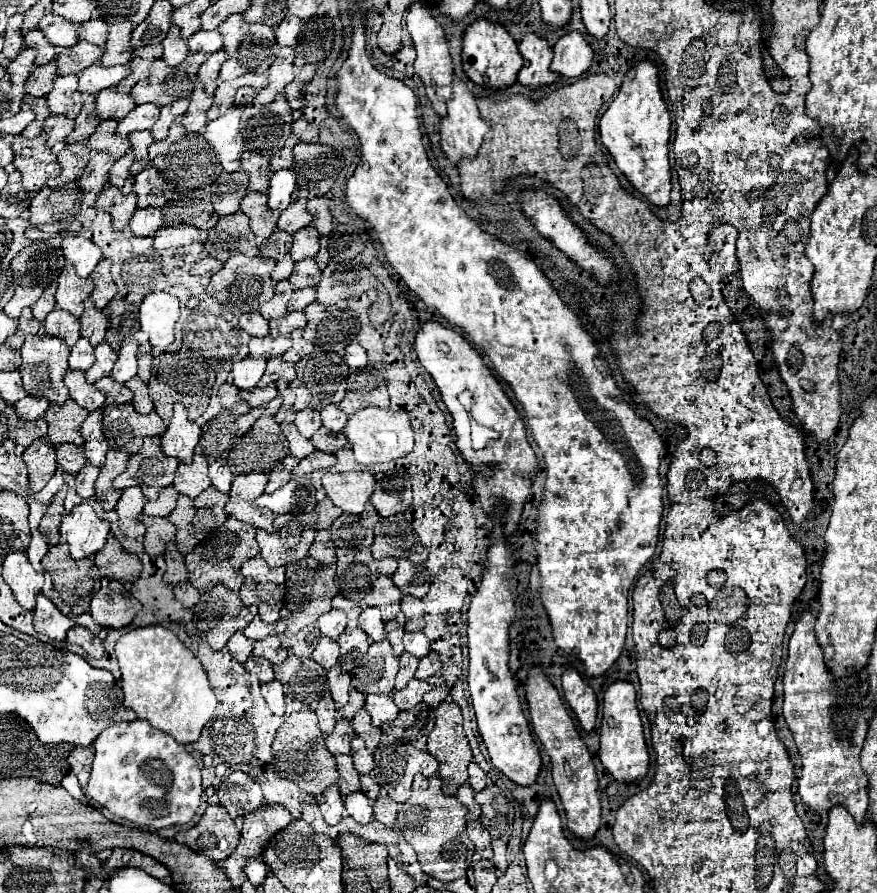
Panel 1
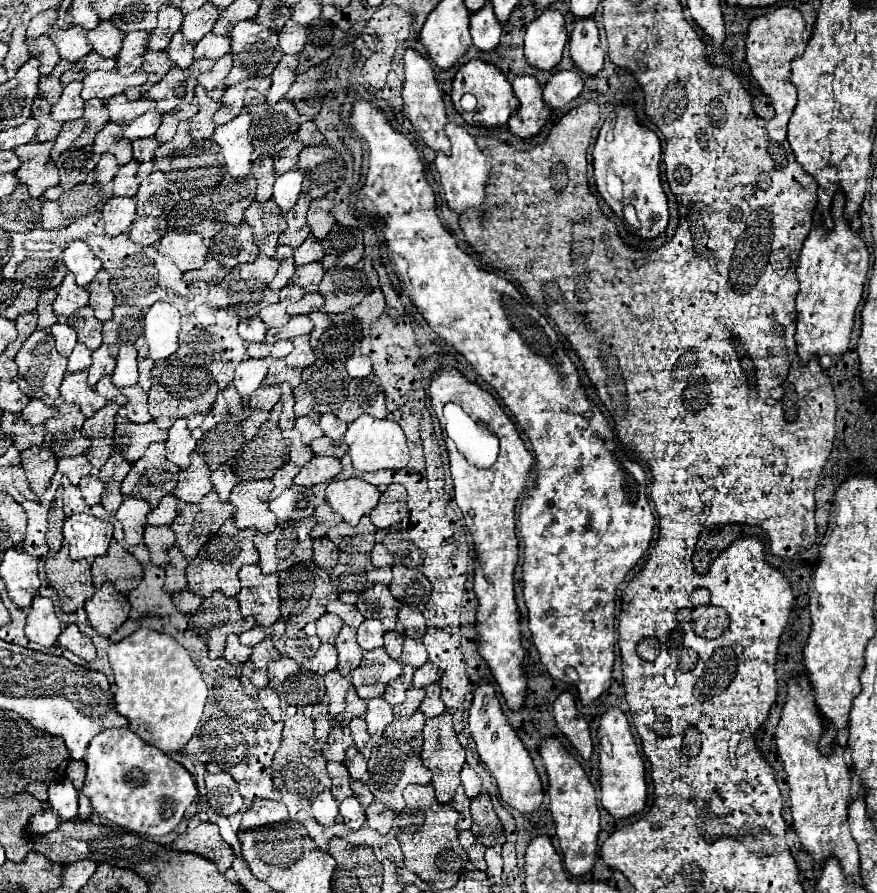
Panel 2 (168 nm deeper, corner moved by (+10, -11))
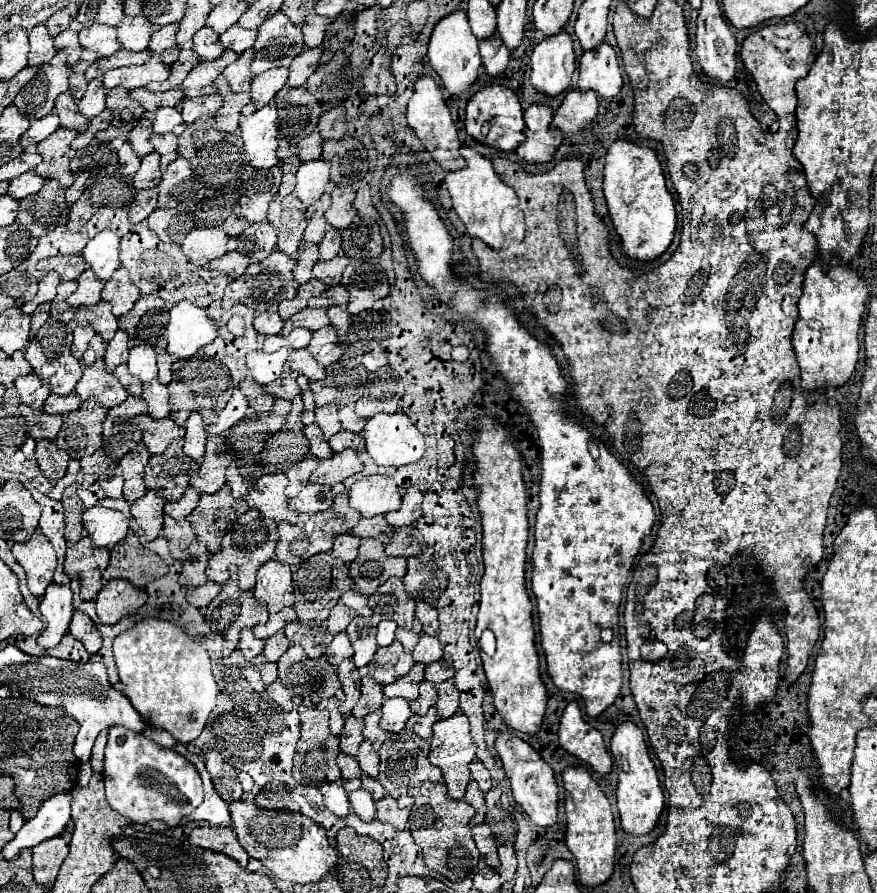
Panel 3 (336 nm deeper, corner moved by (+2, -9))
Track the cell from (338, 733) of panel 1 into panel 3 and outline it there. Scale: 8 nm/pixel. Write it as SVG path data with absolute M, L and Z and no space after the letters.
M353 715L347 717L345 721L345 727L341 731L341 751L347 753L347 755L357 755L359 751L359 745L363 741L363 735L361 735L361 729L363 729L363 719L355 719Z

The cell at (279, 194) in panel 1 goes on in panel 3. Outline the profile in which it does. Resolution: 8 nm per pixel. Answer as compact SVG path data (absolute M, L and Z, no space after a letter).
M315 159L299 167L295 193L305 205L313 205L325 193L325 187L329 185L329 167L331 163L327 159Z

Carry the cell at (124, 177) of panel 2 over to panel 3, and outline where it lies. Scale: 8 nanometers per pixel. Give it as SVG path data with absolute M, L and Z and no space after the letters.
M149 153L143 157L139 171L133 177L133 187L135 189L149 189L157 187L161 183L161 167L159 167L159 153Z

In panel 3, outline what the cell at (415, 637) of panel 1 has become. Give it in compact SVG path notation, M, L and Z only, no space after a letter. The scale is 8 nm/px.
M421 635L419 643L415 645L413 649L413 659L417 663L423 663L423 665L429 665L433 661L439 661L443 657L443 649L439 645L439 639L437 637L431 637L431 635Z

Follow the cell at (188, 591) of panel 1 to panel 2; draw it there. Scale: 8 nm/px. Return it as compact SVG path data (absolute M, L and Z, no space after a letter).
M183 589L183 591L179 591L179 593L173 593L171 599L173 599L175 607L177 607L181 613L193 613L193 611L199 607L199 603L203 601L201 597L197 597L195 593L191 593L189 589Z

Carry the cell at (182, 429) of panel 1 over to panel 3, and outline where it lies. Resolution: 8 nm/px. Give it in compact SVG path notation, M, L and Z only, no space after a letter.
M191 413L191 417L187 419L185 423L185 453L191 457L191 459L199 459L203 457L205 453L205 425L201 421L201 415L199 413Z

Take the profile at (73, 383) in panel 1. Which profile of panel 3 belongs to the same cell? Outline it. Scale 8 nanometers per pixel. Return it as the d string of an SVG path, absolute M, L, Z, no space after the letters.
M97 359L93 365L87 365L83 369L83 377L75 387L75 393L83 401L95 397L107 409L121 405L127 399L125 387L113 377L113 373L107 373L103 359Z

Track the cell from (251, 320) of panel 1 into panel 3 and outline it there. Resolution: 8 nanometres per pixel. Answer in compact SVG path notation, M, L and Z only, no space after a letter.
M270 307L271 311L267 311L267 313L261 313L255 317L255 329L259 331L259 333L267 333L267 335L277 335L281 332L283 328L284 321L278 314L277 307Z

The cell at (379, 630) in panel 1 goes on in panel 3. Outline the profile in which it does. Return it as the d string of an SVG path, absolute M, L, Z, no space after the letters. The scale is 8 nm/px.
M381 621L379 627L377 627L377 643L379 647L387 647L395 641L395 621Z

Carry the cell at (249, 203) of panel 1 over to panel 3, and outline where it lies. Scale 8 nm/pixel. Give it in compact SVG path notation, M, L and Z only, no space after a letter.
M295 193L275 199L269 205L267 219L277 229L277 235L279 235L277 249L279 251L293 255L299 249L303 231L307 227L305 209L307 209L307 205L303 201L299 201L299 197Z

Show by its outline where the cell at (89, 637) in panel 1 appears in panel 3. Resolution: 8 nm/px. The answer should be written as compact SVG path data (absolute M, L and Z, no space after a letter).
M75 611L73 613L73 621L71 621L71 627L69 627L69 633L77 641L81 641L89 653L97 653L101 649L101 635L99 635L95 623L91 621L91 617L87 613L83 613L83 611Z

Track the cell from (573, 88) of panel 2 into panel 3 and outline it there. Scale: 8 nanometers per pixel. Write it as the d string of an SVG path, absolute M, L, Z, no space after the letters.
M569 91L561 107L553 115L553 129L559 129L565 137L585 133L597 119L597 109L599 109L597 93Z

